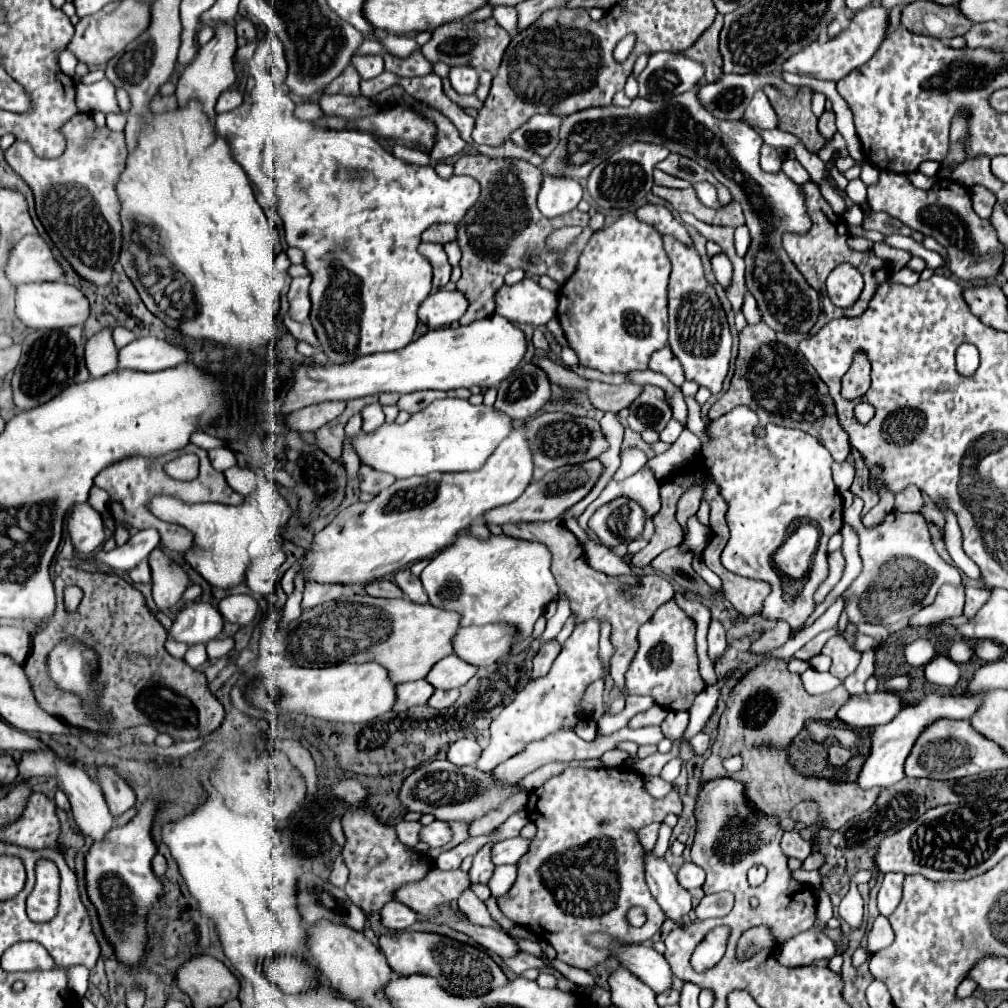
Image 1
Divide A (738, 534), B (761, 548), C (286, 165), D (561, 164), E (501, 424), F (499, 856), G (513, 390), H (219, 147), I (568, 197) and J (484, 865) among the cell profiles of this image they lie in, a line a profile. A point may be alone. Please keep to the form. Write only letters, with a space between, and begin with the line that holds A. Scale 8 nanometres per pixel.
A B
C
D
E
F
G
H
I
J

